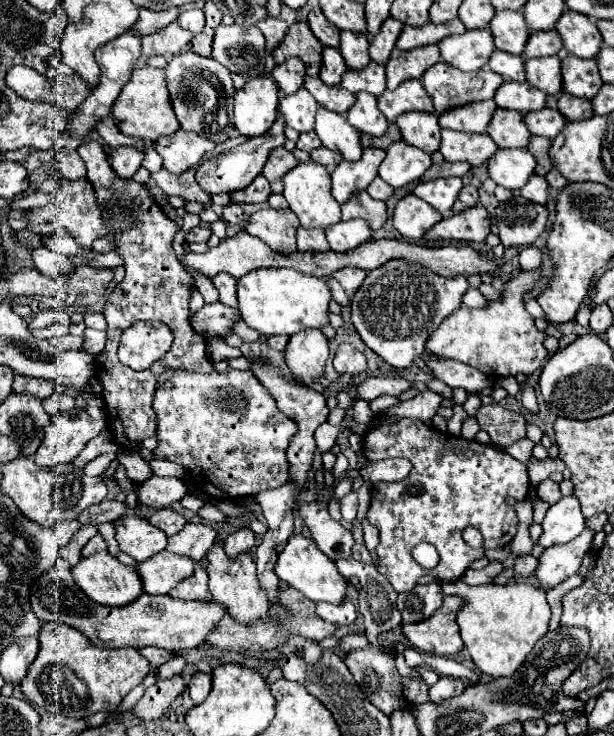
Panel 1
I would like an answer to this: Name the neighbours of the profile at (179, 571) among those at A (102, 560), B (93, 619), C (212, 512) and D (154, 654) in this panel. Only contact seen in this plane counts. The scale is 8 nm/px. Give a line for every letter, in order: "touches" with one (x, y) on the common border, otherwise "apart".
A: touches (140, 578)
B: touches (154, 594)
C: apart
D: apart

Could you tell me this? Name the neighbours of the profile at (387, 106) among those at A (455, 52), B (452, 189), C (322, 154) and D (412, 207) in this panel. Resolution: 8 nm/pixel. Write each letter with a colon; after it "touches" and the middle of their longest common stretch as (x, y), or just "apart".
A: apart
B: apart
C: apart
D: apart

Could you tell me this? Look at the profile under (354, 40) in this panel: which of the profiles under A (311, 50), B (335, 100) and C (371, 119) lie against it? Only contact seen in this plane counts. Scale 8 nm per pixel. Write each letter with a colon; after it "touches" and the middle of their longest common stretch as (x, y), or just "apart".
A: apart
B: apart
C: apart

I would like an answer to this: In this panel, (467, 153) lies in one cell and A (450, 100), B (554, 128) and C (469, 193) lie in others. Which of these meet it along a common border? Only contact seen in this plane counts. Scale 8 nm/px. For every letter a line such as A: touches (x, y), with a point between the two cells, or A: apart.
A: apart
B: apart
C: apart

